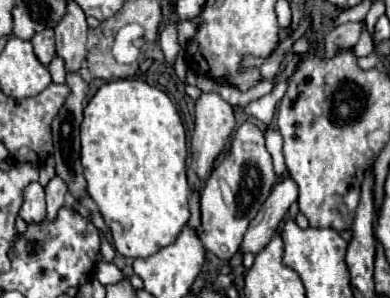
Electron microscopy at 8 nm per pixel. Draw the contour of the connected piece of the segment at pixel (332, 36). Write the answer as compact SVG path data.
M345 23L331 29L323 37L323 59L331 59L341 51L349 51L359 41L361 27L363 23Z

